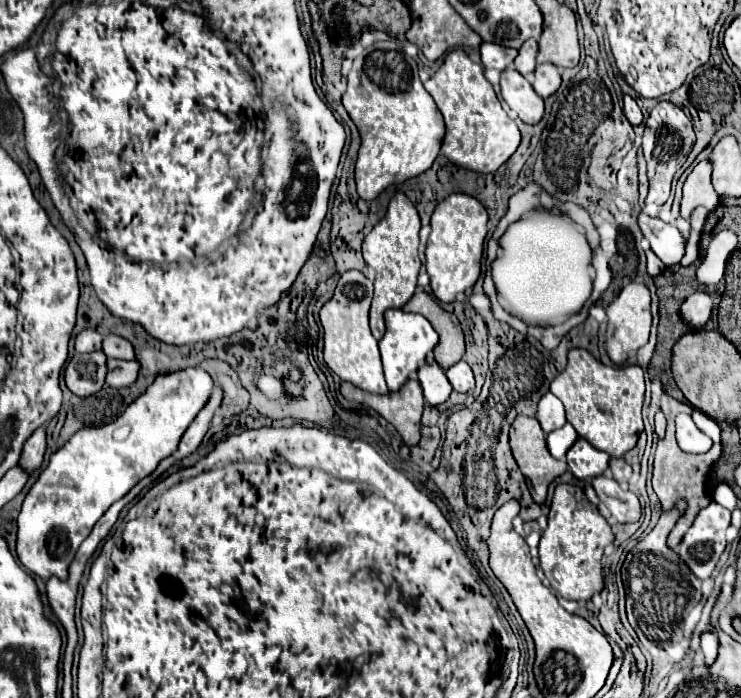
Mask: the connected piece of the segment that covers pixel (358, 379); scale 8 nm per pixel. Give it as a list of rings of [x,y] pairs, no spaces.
[[[348,270],[340,276],[334,296],[320,310],[320,322],[324,328],[324,362],[342,380],[352,382],[366,392],[386,394],[388,386],[384,382],[378,340],[372,336],[368,324],[371,302],[372,280],[358,270]]]

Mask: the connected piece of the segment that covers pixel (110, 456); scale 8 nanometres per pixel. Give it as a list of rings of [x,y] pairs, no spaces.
[[[200,366],[178,370],[176,374],[156,376],[148,390],[142,396],[138,396],[114,422],[96,428],[82,428],[58,452],[54,452],[50,456],[46,470],[40,472],[38,480],[30,488],[18,516],[16,554],[22,566],[44,580],[48,580],[50,576],[56,576],[60,580],[68,578],[68,566],[74,560],[74,554],[84,542],[84,538],[94,528],[94,524],[112,506],[112,502],[128,494],[128,490],[132,490],[136,482],[140,482],[156,470],[162,458],[170,456],[178,448],[182,434],[192,424],[202,406],[208,402],[212,386],[214,384],[210,374]]]

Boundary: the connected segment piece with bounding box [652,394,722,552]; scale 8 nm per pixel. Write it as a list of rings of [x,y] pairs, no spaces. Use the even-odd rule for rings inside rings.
[[[662,396],[662,412],[666,414],[666,420],[668,420],[668,430],[666,430],[666,436],[662,440],[658,440],[658,448],[656,448],[656,454],[654,454],[654,476],[652,476],[652,486],[654,486],[654,492],[658,494],[660,502],[662,502],[662,508],[668,510],[674,506],[674,502],[678,498],[686,498],[688,500],[688,510],[686,514],[676,522],[674,530],[670,532],[668,536],[668,546],[672,550],[678,552],[680,548],[680,542],[684,538],[684,534],[688,532],[688,528],[692,526],[696,514],[706,508],[710,504],[710,494],[708,494],[708,472],[712,470],[714,462],[720,458],[722,454],[722,445],[713,444],[712,448],[706,452],[706,454],[686,454],[680,450],[680,446],[676,444],[676,436],[674,436],[674,430],[676,430],[676,424],[674,424],[674,418],[676,414],[680,412],[692,412],[692,406],[690,404],[684,404],[684,402],[678,402],[670,396]],[[704,468],[704,474],[702,470]]]

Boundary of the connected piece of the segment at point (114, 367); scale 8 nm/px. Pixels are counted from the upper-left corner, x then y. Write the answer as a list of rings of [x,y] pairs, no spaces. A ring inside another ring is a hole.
[[[108,358],[108,374],[106,384],[112,388],[124,388],[136,382],[140,364],[136,360],[112,360]]]

